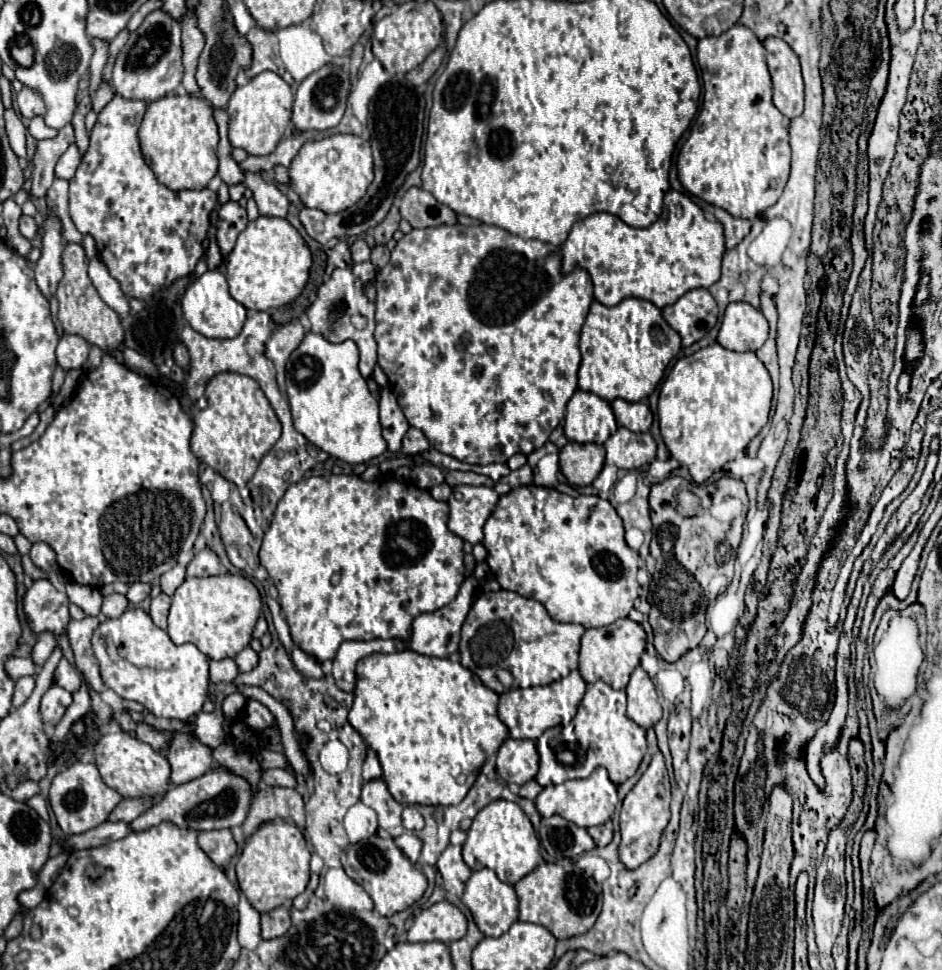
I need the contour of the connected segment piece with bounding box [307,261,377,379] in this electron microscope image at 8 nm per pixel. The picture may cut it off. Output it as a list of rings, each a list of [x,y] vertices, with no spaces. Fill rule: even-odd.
[[[369,261],[353,265],[351,269],[335,269],[333,275],[319,287],[315,303],[307,309],[307,317],[311,321],[311,331],[313,333],[321,333],[325,339],[329,339],[333,343],[343,341],[343,339],[353,339],[357,343],[359,353],[361,353],[359,371],[365,379],[373,373],[373,367],[377,363],[377,341],[373,337],[375,305],[365,297],[365,283],[369,283],[373,277],[375,277],[375,267]],[[353,313],[361,313],[361,315],[367,317],[367,327],[365,329],[359,331],[351,325],[349,319],[351,319]]]

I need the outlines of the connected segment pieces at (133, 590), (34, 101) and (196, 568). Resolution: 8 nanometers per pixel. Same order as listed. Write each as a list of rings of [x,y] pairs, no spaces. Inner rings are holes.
[[[133,583],[129,587],[129,593],[127,593],[127,599],[129,603],[141,603],[151,591],[151,585],[149,583]]]
[[[21,89],[17,93],[17,109],[25,119],[33,119],[35,115],[45,113],[45,105],[41,105],[41,97],[37,97],[37,93],[29,93],[29,89]]]
[[[211,549],[199,551],[187,567],[189,577],[209,577],[209,575],[221,575],[221,573],[225,573],[225,567],[219,563],[219,557]]]

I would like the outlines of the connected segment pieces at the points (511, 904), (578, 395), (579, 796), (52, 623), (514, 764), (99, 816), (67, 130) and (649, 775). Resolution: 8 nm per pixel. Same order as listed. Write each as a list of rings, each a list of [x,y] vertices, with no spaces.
[[[481,869],[475,871],[467,885],[465,885],[465,893],[463,893],[463,905],[469,907],[477,927],[487,935],[487,937],[501,937],[515,921],[519,915],[517,909],[517,895],[515,889],[503,881],[499,881],[499,877],[491,871],[491,869]]]
[[[575,391],[567,405],[565,437],[575,443],[605,443],[615,431],[617,421],[611,405],[595,393]]]
[[[597,767],[587,779],[565,781],[565,785],[549,785],[535,799],[537,811],[543,817],[561,815],[567,821],[573,821],[577,827],[585,827],[585,829],[593,827],[593,825],[603,825],[605,821],[609,821],[611,815],[615,813],[617,803],[619,803],[617,785],[609,779],[609,775],[603,767]]]
[[[37,579],[23,595],[23,611],[33,633],[53,631],[57,637],[65,633],[69,623],[69,599],[57,591],[49,579]]]
[[[505,739],[497,751],[497,773],[505,783],[523,785],[535,779],[539,771],[539,753],[531,739]]]
[[[81,761],[73,763],[67,769],[63,769],[61,773],[57,773],[53,783],[51,783],[51,791],[49,791],[51,809],[53,809],[53,813],[57,817],[57,823],[63,829],[65,835],[85,833],[85,831],[105,823],[109,813],[115,809],[115,805],[121,799],[123,797],[115,789],[105,785],[105,781],[101,779],[95,763],[81,763]]]
[[[67,123],[55,139],[47,139],[47,141],[39,141],[37,143],[37,151],[33,157],[33,175],[31,175],[31,193],[37,197],[43,197],[47,193],[47,189],[51,187],[55,173],[53,167],[57,163],[57,159],[61,157],[61,153],[65,153],[65,149],[75,143],[75,135],[73,135],[73,125]]]
[[[655,753],[647,771],[641,775],[637,785],[623,799],[623,809],[620,810],[619,861],[627,869],[641,867],[645,861],[649,861],[657,853],[661,833],[665,831],[671,817],[669,803],[671,803],[671,785],[669,785],[665,759],[661,753]]]

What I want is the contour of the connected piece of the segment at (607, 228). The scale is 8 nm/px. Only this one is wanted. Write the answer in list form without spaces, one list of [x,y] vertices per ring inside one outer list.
[[[669,191],[665,195],[665,205],[661,217],[645,227],[635,229],[623,223],[611,213],[593,213],[585,219],[579,219],[567,241],[559,247],[561,255],[561,273],[571,273],[573,269],[585,269],[595,287],[595,299],[607,307],[617,305],[627,297],[639,297],[651,301],[659,309],[673,305],[683,293],[697,287],[711,287],[721,277],[721,257],[725,253],[725,235],[719,221],[707,221],[703,211],[683,193]]]

